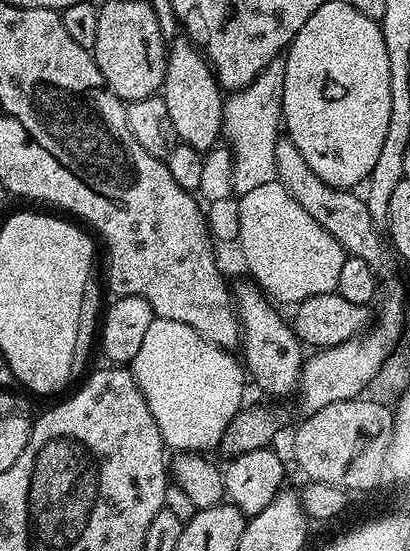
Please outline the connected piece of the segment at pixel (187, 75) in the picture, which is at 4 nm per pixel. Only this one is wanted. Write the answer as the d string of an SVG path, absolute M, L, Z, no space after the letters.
M186 38L170 41L161 95L169 110L169 122L173 122L178 143L188 144L200 154L206 154L220 143L225 92L219 87L219 79L206 55Z

